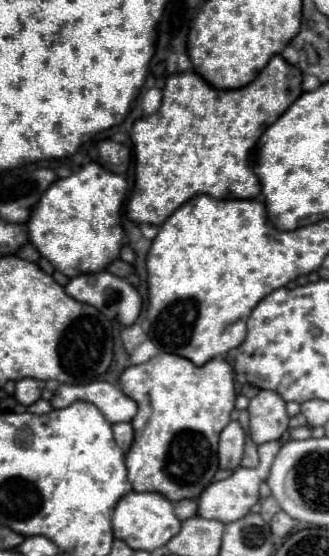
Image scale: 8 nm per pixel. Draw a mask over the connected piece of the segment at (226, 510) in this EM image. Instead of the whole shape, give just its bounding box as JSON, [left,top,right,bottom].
[198,441,280,523]

